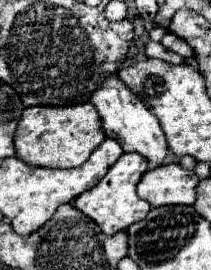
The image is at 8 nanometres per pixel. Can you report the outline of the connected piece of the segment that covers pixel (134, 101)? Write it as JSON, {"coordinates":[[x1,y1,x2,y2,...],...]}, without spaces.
{"coordinates":[[117,74,105,76,101,86,97,90,93,90,89,102,97,108,97,112,101,116,103,132,107,134,107,138,117,140,125,152,137,152,137,154,145,156,149,160,149,168,163,164,163,158,167,156,167,142,165,142,165,134,159,126,159,120,129,90,129,86,125,86,125,82,121,82,121,78]]}

